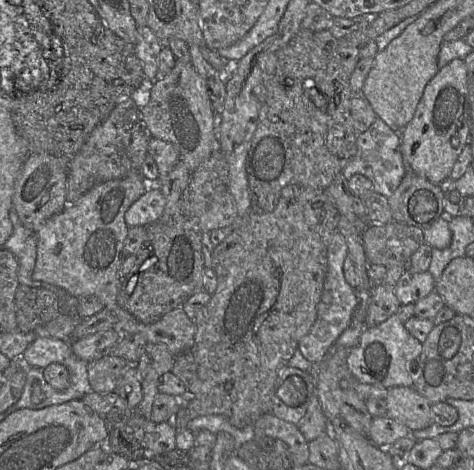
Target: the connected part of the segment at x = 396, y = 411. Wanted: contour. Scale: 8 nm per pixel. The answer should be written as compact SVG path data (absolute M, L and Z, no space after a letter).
M414 387L389 388L386 405L387 416L411 431L426 428L433 423L432 404Z

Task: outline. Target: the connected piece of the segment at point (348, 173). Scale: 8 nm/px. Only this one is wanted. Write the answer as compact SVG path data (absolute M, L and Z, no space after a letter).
M376 117L373 124L364 132L357 134L357 152L341 172L348 180L356 174L369 178L373 184L372 190L390 197L400 185L406 174L406 166L401 151L401 138L380 118Z

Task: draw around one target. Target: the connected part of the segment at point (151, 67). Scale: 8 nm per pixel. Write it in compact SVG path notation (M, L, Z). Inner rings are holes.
M137 26L136 33L134 54L142 64L145 78L151 83L159 77L158 60L163 44L147 26Z

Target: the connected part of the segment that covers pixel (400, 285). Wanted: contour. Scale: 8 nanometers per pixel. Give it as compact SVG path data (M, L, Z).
M407 267L395 285L396 295L403 305L415 304L435 291L435 283L429 271L415 272Z

